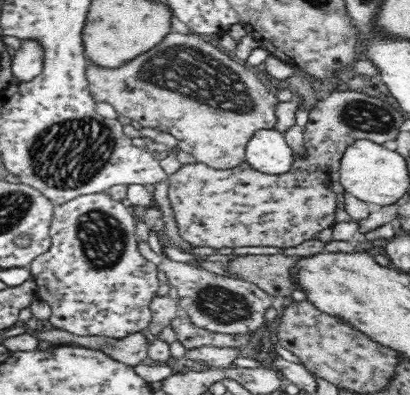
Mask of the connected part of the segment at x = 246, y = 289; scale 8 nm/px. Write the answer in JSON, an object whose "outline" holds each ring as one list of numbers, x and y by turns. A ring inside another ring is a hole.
{"outline":[[138,238,137,246,145,260,154,263,168,275,169,285,174,290,174,296,178,298,181,313,188,314,196,326,221,334,243,334,254,333,263,324,263,314,272,306,273,296,261,290,255,283,223,277,203,268,197,269,186,263,168,260,153,252,147,240]]}

